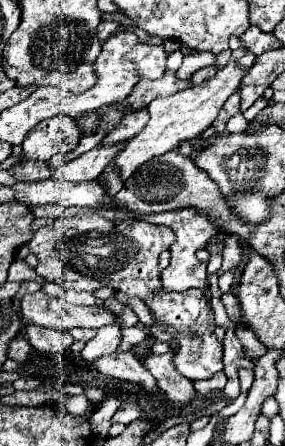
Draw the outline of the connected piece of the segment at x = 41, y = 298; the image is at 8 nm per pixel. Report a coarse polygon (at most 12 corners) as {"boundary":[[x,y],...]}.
{"boundary":[[43,292],[23,296],[27,324],[97,330],[117,324],[103,306],[75,306]]}

